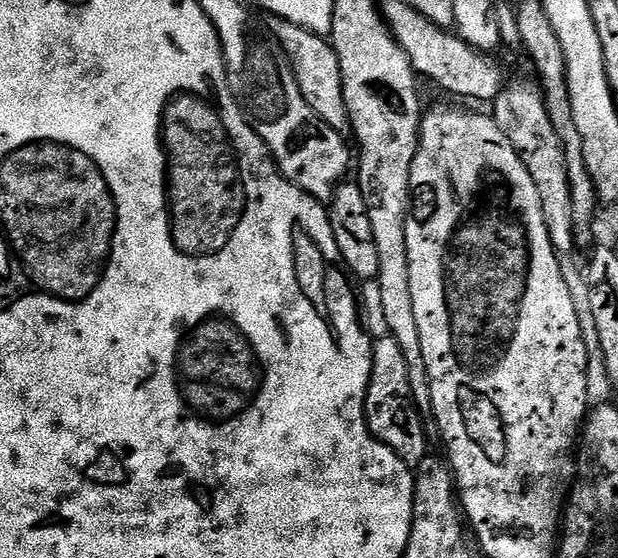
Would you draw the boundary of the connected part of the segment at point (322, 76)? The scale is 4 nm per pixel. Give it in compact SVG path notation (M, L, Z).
M272 18L269 26L271 34L281 45L289 65L293 69L296 81L299 82L301 97L333 129L344 133L351 131L349 109L345 105L345 93L341 85L341 61L337 61L337 53L331 48L330 42L324 36L314 35L309 29L301 25L293 25L293 21Z

